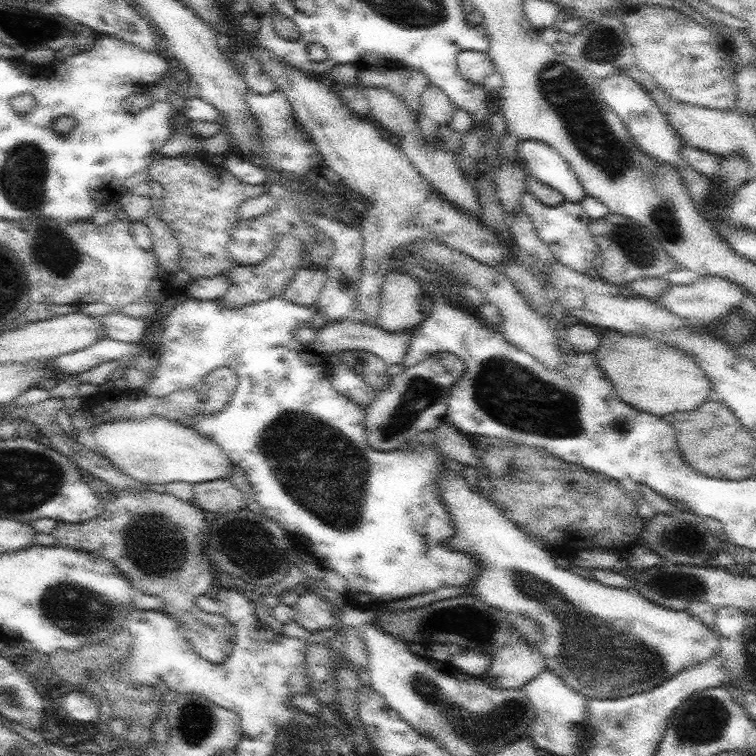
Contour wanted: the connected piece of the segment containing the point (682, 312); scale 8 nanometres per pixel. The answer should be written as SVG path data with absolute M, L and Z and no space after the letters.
M698 276L696 281L686 285L671 285L666 292L655 301L662 303L670 312L676 313L682 318L698 318L702 324L719 324L721 318L732 309L738 307L742 300L750 301L747 288L730 282L725 276Z

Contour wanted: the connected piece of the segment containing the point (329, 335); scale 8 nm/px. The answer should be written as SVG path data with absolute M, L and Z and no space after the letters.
M350 317L339 321L333 321L325 327L319 329L317 339L308 345L308 349L317 353L331 354L332 352L346 352L346 350L365 350L376 354L382 358L387 365L401 364L407 353L407 348L412 340L412 331L406 332L386 332L377 324L368 324L366 322L354 322Z

